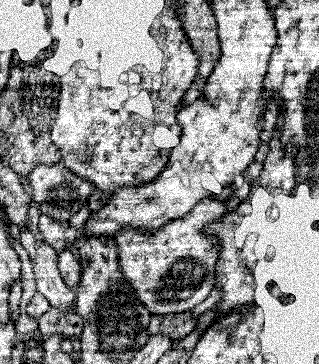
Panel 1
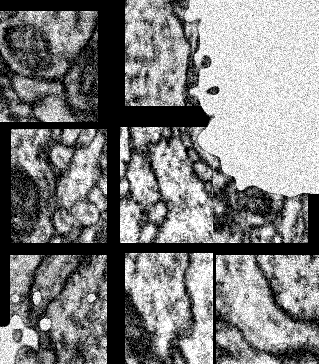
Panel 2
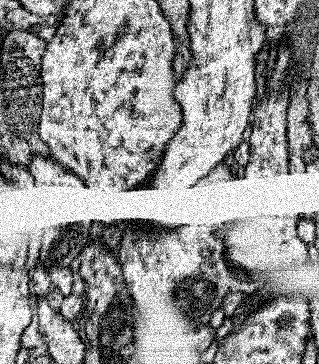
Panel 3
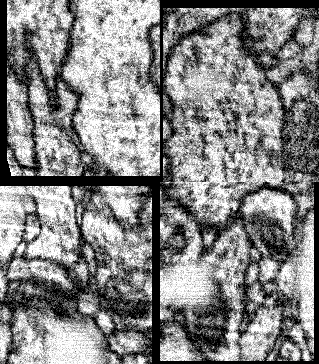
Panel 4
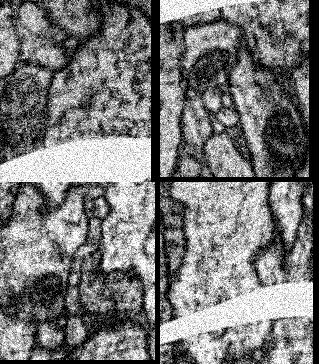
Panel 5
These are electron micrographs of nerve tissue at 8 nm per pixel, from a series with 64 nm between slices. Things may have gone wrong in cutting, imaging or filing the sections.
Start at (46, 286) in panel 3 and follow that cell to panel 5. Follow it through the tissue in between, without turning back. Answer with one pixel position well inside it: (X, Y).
(197, 126)

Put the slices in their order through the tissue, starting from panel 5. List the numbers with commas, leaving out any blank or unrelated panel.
5, 4, 3, 2, 1

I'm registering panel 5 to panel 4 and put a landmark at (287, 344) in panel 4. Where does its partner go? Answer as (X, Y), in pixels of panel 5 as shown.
(192, 160)

